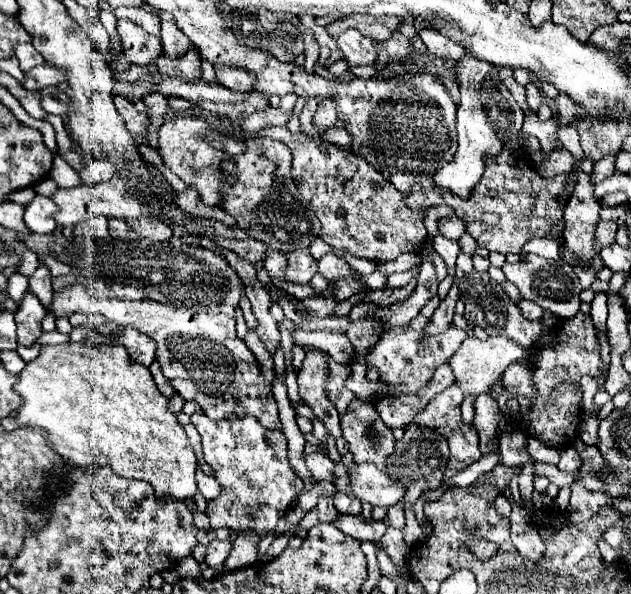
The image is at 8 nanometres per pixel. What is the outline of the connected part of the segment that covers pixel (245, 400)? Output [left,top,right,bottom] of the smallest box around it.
[48,284,280,430]

